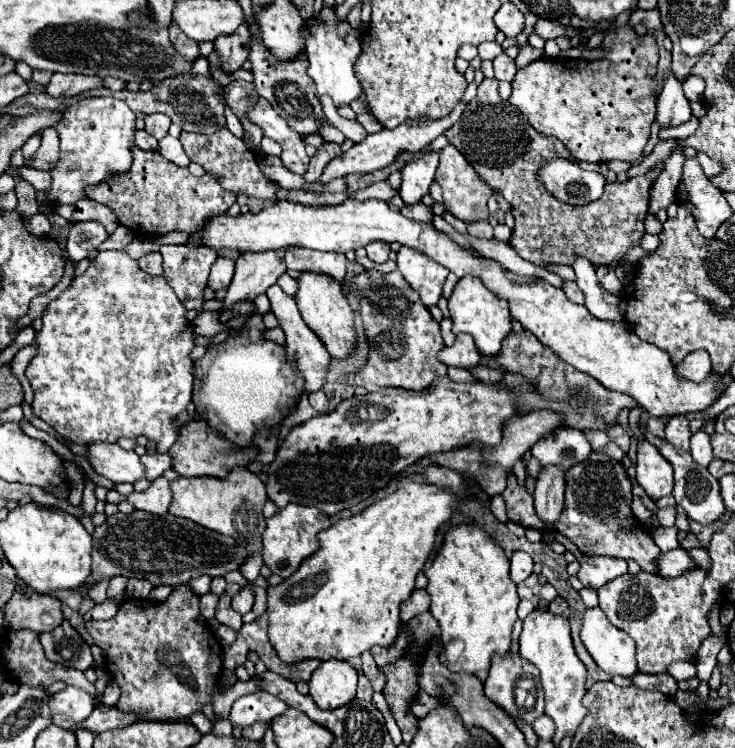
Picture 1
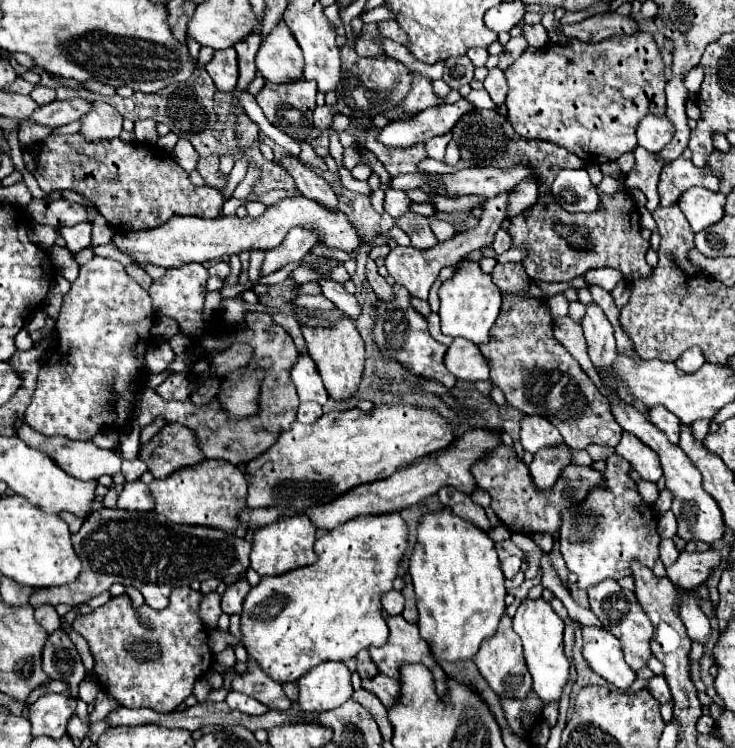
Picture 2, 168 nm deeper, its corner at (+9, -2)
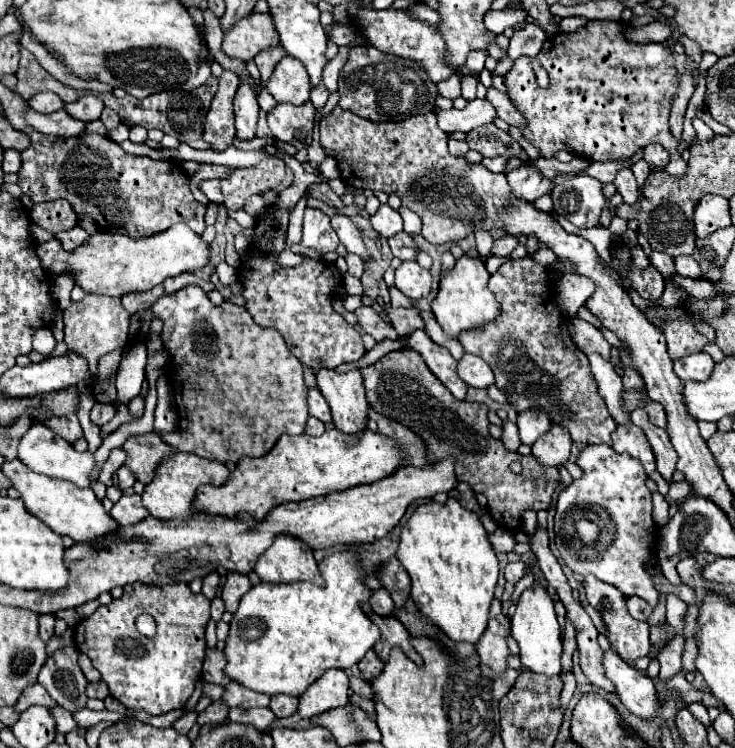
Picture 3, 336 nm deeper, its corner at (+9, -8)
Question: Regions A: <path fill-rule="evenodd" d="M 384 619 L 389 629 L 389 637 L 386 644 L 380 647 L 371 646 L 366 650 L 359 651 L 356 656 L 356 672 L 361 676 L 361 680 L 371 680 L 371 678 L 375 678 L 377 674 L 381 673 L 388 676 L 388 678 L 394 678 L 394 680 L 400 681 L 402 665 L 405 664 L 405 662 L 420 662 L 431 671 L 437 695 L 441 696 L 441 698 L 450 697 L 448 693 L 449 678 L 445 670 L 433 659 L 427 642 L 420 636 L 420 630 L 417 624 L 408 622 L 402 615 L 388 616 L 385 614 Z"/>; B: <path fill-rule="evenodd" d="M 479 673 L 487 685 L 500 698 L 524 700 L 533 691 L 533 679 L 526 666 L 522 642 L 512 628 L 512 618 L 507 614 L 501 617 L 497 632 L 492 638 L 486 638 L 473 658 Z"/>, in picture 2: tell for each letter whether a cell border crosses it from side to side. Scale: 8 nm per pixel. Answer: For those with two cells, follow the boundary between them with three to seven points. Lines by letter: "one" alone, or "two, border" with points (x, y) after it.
A: two, border (368, 649), (370, 659), (379, 673)
B: one

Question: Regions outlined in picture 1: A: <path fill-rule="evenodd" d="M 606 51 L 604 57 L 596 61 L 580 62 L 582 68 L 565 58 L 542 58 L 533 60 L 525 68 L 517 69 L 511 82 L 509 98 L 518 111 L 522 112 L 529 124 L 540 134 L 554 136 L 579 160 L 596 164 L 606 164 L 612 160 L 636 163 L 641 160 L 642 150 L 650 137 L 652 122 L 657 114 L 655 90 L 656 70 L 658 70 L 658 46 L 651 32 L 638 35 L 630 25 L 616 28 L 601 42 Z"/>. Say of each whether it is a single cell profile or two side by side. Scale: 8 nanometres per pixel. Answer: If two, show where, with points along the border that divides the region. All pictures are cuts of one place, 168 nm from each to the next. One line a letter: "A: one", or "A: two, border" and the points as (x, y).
A: one

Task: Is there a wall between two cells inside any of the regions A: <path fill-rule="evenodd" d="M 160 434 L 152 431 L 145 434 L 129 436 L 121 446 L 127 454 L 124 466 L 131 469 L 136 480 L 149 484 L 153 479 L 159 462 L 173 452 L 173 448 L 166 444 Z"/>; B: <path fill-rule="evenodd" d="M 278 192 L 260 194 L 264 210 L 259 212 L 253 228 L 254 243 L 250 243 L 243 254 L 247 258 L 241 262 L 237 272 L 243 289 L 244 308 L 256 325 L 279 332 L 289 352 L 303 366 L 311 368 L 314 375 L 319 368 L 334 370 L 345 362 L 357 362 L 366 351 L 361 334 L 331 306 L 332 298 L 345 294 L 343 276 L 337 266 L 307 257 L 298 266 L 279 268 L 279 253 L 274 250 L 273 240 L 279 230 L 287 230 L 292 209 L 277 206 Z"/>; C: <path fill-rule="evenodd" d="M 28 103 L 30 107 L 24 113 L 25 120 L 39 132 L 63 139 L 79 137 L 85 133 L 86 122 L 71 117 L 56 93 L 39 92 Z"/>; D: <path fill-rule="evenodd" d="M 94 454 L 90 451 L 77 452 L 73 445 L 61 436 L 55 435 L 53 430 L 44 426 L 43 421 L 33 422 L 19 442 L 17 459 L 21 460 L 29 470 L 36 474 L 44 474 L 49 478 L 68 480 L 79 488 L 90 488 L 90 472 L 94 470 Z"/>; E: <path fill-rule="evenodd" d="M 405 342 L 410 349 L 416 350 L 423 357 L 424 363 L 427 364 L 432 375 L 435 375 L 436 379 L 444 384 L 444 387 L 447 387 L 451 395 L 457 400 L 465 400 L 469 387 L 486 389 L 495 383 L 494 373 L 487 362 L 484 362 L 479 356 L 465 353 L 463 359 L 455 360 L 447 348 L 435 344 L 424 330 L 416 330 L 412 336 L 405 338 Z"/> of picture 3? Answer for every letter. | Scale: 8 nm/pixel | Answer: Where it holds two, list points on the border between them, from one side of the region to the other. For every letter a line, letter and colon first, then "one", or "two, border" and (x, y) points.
A: one
B: one
C: two, border (29, 107), (40, 113), (50, 113), (61, 107), (63, 108)
D: one
E: two, border (458, 361), (455, 373), (470, 386)

